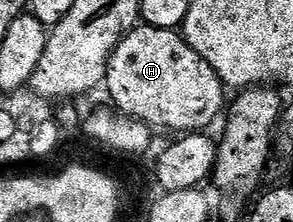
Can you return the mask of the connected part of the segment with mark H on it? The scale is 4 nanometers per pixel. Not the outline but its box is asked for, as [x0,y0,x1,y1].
[105,28,225,134]

